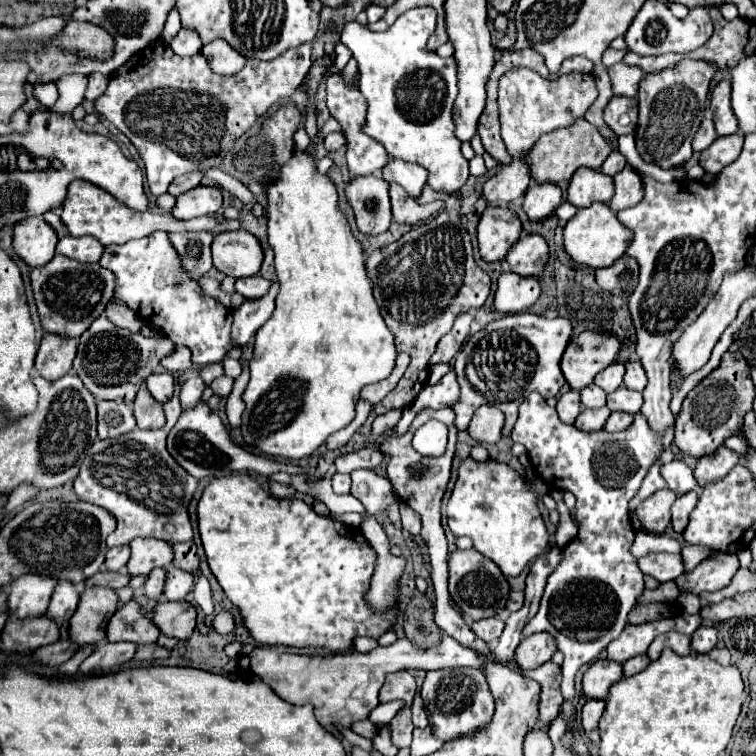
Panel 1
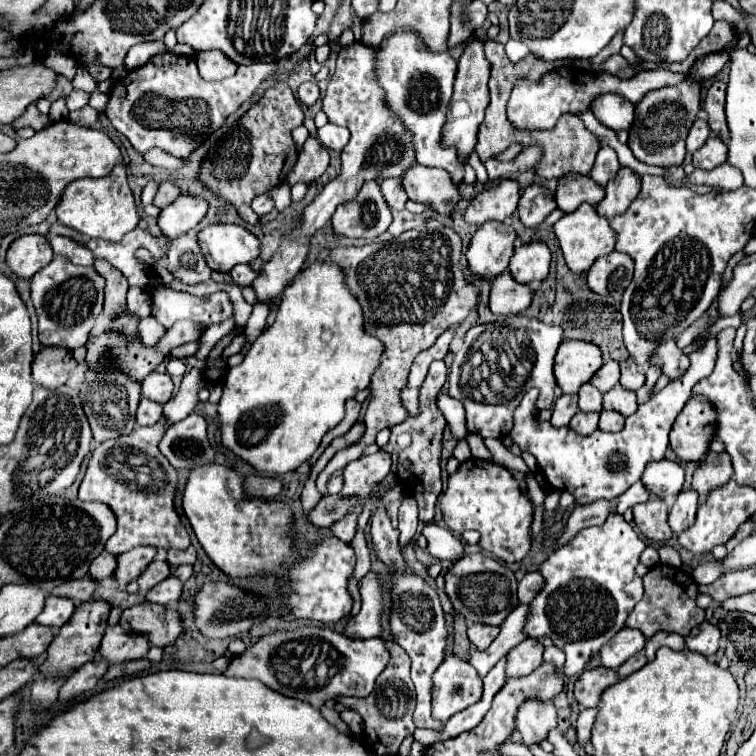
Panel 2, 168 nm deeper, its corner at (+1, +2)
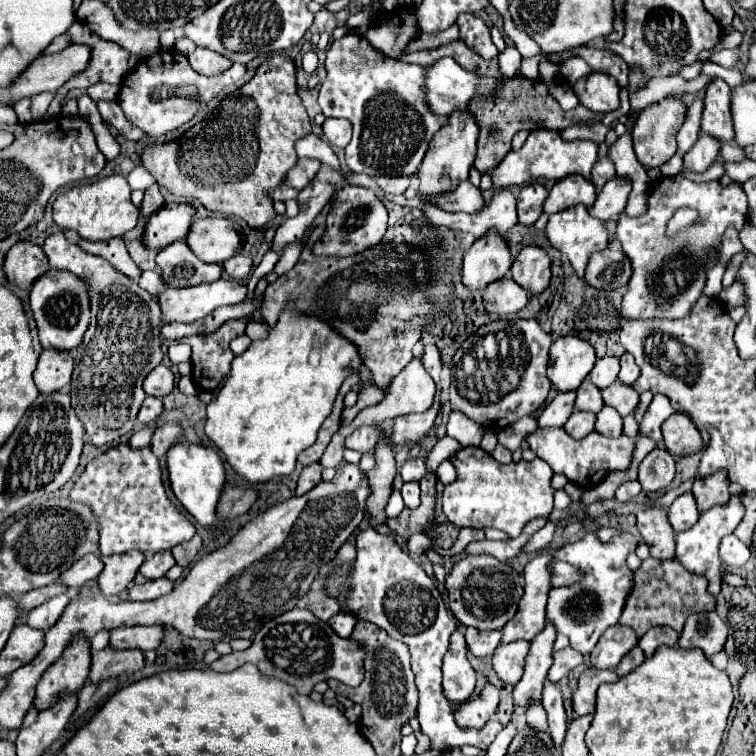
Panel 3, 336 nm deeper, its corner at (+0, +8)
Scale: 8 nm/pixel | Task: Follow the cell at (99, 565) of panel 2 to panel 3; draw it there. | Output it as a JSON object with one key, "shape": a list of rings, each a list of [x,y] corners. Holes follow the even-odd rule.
{"shape":[[[96,554],[82,556],[82,560],[76,560],[66,572],[62,572],[60,582],[70,590],[78,590],[86,582],[96,580],[100,572],[102,572],[102,562]]]}

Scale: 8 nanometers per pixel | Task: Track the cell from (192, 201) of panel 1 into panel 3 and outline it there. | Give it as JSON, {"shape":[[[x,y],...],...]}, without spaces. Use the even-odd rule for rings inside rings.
{"shape":[[[170,204],[148,218],[142,234],[142,244],[148,250],[162,250],[186,236],[194,218],[192,204]]]}

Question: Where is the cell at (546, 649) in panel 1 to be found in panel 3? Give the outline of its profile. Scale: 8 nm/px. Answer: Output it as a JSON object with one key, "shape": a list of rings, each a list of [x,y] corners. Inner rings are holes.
{"shape":[[[518,640],[510,644],[500,644],[492,654],[492,666],[498,674],[498,678],[504,684],[516,686],[524,672],[524,658],[530,648],[530,642]]]}

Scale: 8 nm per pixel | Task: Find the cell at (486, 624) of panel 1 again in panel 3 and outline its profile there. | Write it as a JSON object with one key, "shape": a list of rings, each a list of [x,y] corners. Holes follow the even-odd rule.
{"shape":[[[466,628],[466,644],[476,658],[492,656],[496,646],[500,644],[500,638],[502,632],[478,632],[476,628]]]}

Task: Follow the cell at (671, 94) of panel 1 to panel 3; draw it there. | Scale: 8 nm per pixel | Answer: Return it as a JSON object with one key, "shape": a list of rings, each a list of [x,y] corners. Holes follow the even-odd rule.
{"shape":[[[664,98],[644,108],[638,114],[638,120],[632,128],[632,140],[634,140],[634,154],[644,168],[660,168],[676,154],[676,132],[682,126],[684,116],[686,116],[686,106],[678,98]]]}

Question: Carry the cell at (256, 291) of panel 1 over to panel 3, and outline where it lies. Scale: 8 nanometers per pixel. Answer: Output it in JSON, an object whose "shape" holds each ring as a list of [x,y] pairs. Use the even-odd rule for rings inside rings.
{"shape":[[[236,254],[236,256],[228,258],[228,260],[224,260],[222,268],[224,268],[224,272],[226,272],[228,276],[232,276],[232,278],[236,278],[236,280],[244,280],[244,278],[248,278],[250,272],[252,272],[252,258],[248,258],[248,256],[244,256],[244,254]]]}

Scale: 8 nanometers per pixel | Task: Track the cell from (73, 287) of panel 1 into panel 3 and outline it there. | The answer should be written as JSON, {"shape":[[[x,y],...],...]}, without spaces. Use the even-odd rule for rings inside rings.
{"shape":[[[46,272],[30,290],[30,308],[44,350],[72,350],[82,342],[90,322],[90,298],[86,286],[70,272]]]}

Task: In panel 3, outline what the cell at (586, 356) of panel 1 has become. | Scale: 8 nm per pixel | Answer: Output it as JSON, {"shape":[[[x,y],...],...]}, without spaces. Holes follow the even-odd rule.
{"shape":[[[560,336],[550,348],[548,378],[558,392],[576,390],[590,374],[594,362],[596,354],[588,342],[576,336]]]}

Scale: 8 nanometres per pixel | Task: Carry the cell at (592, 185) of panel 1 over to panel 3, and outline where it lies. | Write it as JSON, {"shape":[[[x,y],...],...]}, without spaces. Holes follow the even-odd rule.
{"shape":[[[570,174],[552,186],[552,190],[544,202],[544,212],[556,214],[556,212],[562,212],[576,204],[584,204],[586,208],[590,208],[594,204],[594,200],[596,200],[596,190],[594,190],[592,182],[578,174]]]}

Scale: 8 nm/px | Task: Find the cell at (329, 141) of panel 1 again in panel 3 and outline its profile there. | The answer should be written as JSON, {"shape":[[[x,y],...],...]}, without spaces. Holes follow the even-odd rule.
{"shape":[[[326,118],[326,122],[322,124],[324,134],[328,138],[328,142],[332,146],[338,148],[346,148],[350,138],[352,138],[352,124],[344,118]]]}

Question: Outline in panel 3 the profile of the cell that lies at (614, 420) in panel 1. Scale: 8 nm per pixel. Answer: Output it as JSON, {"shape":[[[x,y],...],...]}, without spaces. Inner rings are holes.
{"shape":[[[604,406],[596,414],[596,432],[606,438],[618,438],[622,434],[622,418],[618,416],[618,412],[614,412],[614,408]]]}

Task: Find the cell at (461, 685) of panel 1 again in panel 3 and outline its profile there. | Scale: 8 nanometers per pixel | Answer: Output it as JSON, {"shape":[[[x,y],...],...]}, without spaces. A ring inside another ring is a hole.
{"shape":[[[454,630],[450,636],[450,646],[448,654],[444,656],[444,692],[448,700],[466,700],[474,692],[476,684],[476,672],[468,662],[466,656],[466,642],[464,642],[464,632]]]}

